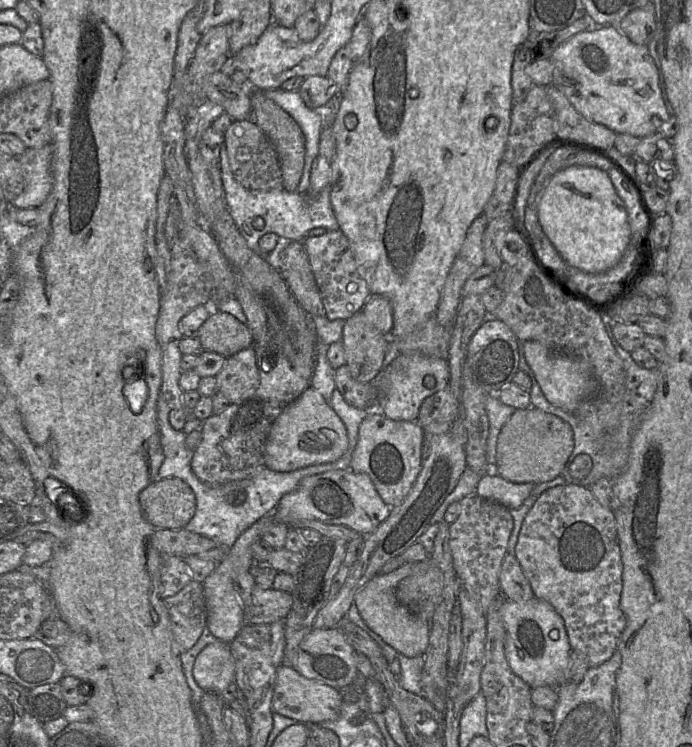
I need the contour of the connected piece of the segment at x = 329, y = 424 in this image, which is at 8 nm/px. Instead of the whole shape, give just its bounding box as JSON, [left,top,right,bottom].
[264,386,348,472]

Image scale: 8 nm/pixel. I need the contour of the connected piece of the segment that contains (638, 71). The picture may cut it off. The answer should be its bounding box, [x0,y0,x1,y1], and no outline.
[550,26,670,138]

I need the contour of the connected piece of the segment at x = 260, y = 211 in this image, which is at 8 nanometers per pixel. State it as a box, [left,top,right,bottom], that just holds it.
[246,186,339,242]

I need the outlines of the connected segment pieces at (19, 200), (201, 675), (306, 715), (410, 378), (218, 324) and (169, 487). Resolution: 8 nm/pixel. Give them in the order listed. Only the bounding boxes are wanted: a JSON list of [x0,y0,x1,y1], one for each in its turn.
[[10,143,53,209],[193,640,236,695],[272,664,343,724],[371,352,450,422],[197,311,254,357],[139,478,195,529]]

